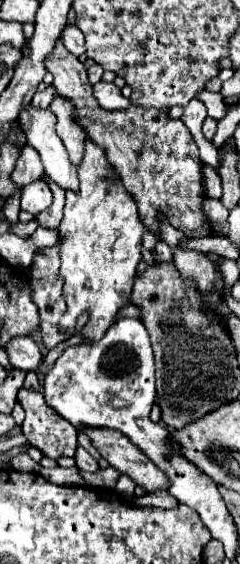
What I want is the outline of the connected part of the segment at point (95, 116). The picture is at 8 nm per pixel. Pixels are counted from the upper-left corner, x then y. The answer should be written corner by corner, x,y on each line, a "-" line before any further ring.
58,39
50,59
46,59
46,69
54,75
52,85
56,87
58,95
76,105
78,121
86,127
90,139
106,151
110,165
120,175
128,193
136,199
142,223
154,233
154,217
158,211
162,211
170,225
178,227
188,237
212,235
210,221
202,215
202,161
188,127
180,119
170,119
166,111
150,111
144,107
106,111
98,107
84,63
62,47
62,39

